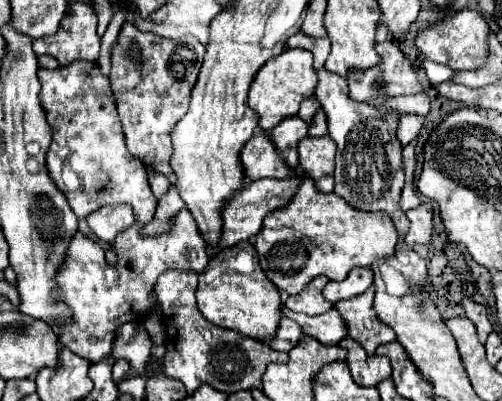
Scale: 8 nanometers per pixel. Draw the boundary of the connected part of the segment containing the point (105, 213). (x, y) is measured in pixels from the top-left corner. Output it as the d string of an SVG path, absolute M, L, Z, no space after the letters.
M116 205L90 213L86 221L100 241L112 243L120 231L128 229L134 223L134 213L130 205Z

